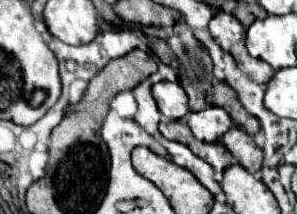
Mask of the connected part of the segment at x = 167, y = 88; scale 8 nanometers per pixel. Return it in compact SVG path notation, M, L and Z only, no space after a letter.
M158 82L152 86L152 96L158 104L158 110L170 118L178 120L190 112L188 96L178 82Z

